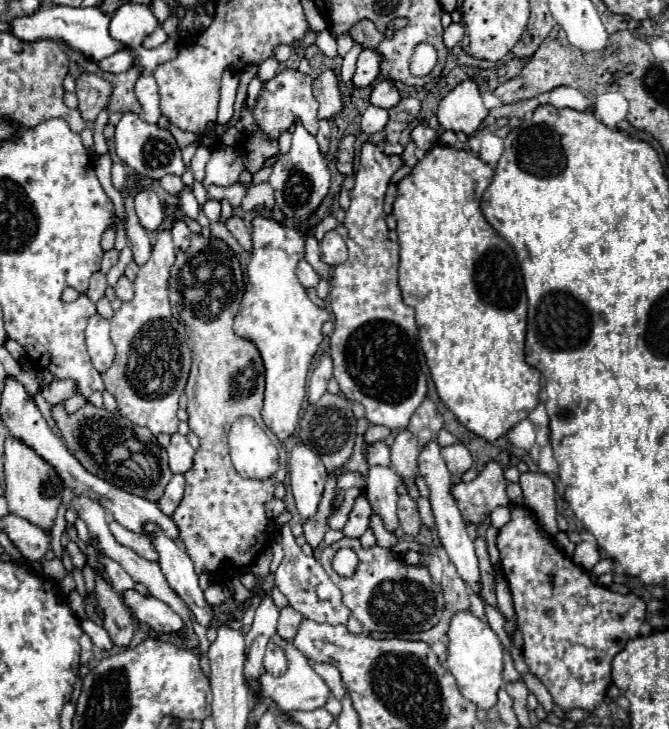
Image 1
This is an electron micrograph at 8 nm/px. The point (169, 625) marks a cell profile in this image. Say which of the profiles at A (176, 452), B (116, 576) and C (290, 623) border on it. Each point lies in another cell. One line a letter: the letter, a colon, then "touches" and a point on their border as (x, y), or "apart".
A: apart
B: touches (127, 590)
C: apart

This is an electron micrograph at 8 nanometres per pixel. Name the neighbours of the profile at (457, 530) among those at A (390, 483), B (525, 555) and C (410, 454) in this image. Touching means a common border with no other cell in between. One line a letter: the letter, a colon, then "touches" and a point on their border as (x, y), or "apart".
A: apart
B: apart
C: touches (417, 462)

